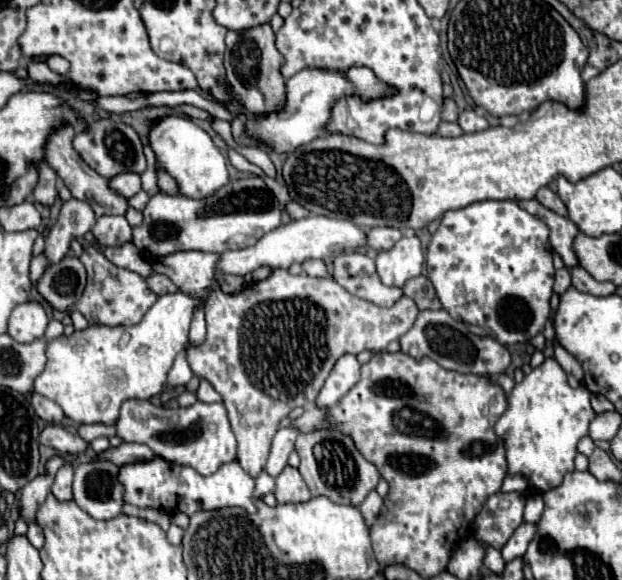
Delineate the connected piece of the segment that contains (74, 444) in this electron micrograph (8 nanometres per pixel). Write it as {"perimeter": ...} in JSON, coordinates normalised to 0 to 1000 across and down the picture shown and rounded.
{"perimeter":[[[82,731],[76,734],[66,752],[63,762],[72,769],[88,772],[98,783],[130,783],[143,772],[143,762],[137,762],[127,748],[114,748],[108,745],[98,731]]]}

